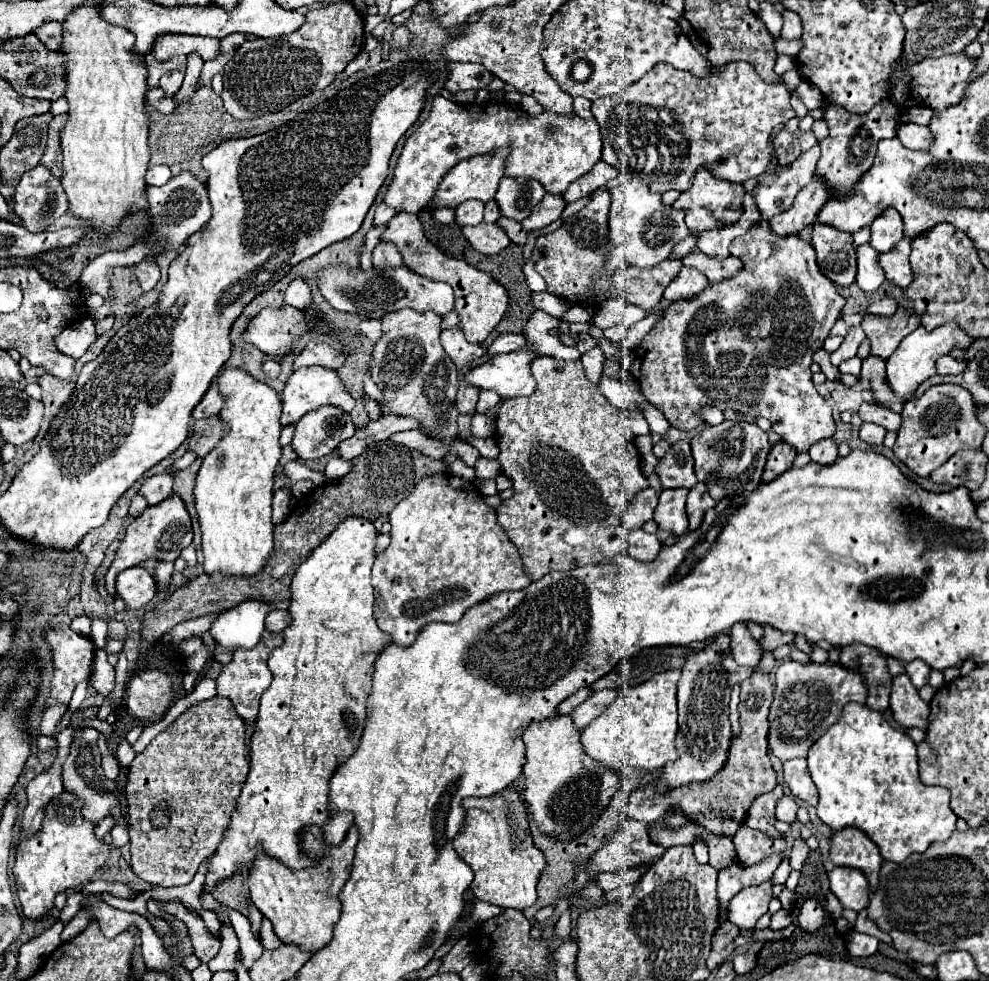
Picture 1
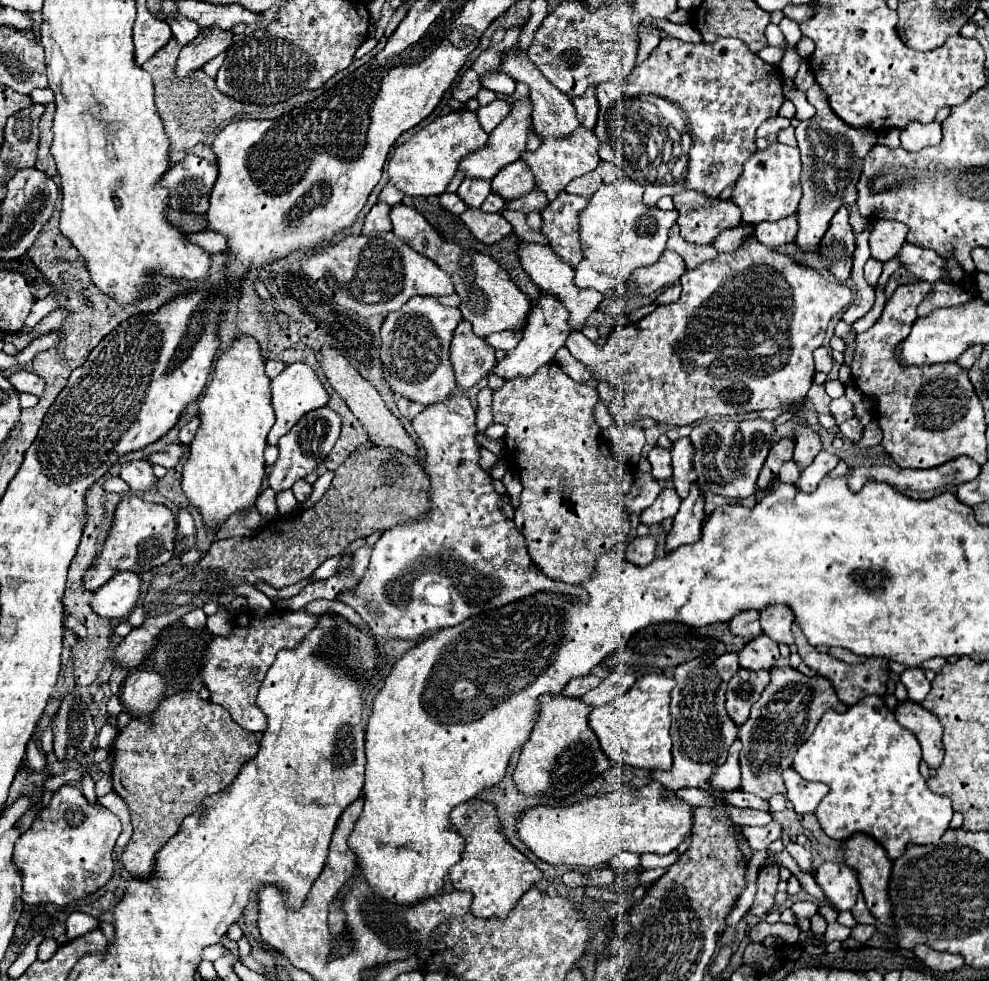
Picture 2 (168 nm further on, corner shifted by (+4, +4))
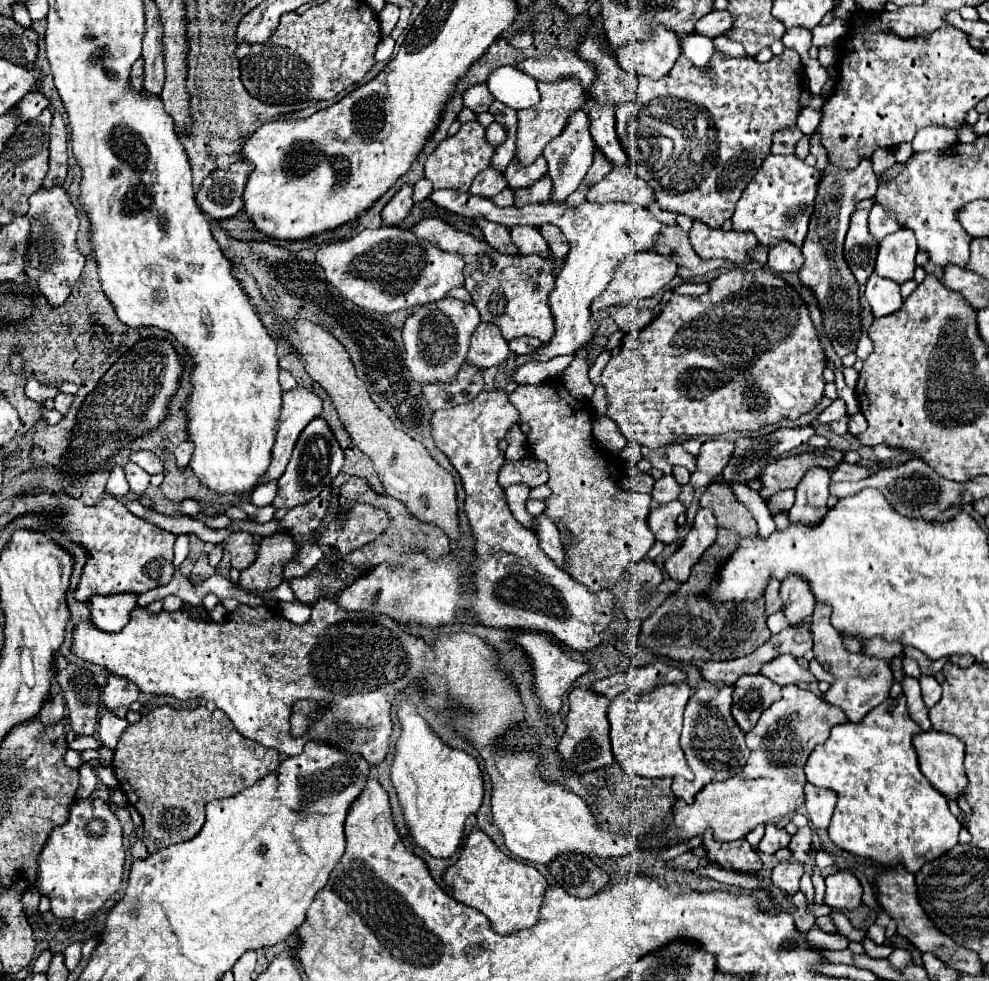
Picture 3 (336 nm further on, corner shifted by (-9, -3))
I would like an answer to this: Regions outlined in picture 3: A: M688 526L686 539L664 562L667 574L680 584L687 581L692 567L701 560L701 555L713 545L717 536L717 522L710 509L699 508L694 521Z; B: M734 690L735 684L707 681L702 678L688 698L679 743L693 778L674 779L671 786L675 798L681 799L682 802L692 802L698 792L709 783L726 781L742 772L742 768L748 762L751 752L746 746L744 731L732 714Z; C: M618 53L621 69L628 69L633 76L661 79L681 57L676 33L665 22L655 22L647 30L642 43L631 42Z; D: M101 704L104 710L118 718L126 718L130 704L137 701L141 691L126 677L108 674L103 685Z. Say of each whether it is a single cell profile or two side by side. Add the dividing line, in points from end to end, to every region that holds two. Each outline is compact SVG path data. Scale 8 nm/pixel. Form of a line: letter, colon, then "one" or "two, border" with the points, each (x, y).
A: one
B: one
C: one
D: one

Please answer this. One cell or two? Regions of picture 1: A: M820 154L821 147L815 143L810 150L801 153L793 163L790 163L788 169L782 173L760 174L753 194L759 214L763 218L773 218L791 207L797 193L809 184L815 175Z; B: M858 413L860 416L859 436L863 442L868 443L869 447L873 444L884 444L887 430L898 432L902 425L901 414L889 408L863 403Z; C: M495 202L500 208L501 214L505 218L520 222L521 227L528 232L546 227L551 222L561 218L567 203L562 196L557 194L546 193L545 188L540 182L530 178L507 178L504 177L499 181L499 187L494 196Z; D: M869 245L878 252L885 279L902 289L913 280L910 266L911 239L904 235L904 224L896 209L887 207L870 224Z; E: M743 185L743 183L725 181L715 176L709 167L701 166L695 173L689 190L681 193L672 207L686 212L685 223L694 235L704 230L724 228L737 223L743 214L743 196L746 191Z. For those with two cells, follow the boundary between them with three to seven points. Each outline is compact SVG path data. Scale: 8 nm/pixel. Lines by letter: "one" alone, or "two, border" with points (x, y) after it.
A: one
B: two, border (860, 422), (877, 423), (886, 430)
C: two, border (545, 192), (528, 216), (520, 222)
D: two, border (905, 236), (887, 251), (878, 253)
E: one

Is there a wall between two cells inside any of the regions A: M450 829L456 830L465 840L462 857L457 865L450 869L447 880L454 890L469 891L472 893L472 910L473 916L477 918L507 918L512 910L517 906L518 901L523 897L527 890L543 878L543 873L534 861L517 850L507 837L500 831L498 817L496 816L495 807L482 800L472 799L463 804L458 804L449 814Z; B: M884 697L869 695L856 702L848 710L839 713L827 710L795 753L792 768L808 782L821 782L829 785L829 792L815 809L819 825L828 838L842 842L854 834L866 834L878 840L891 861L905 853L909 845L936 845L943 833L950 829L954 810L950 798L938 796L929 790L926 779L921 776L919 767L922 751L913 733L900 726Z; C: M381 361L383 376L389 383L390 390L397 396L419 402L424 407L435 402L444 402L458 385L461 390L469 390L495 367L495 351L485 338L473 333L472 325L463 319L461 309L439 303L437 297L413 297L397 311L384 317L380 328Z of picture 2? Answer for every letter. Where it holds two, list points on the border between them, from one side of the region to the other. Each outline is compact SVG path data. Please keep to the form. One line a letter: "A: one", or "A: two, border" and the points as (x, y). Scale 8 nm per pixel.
A: one
B: one
C: two, border (463, 319), (454, 328), (449, 345), (450, 364), (456, 384)

